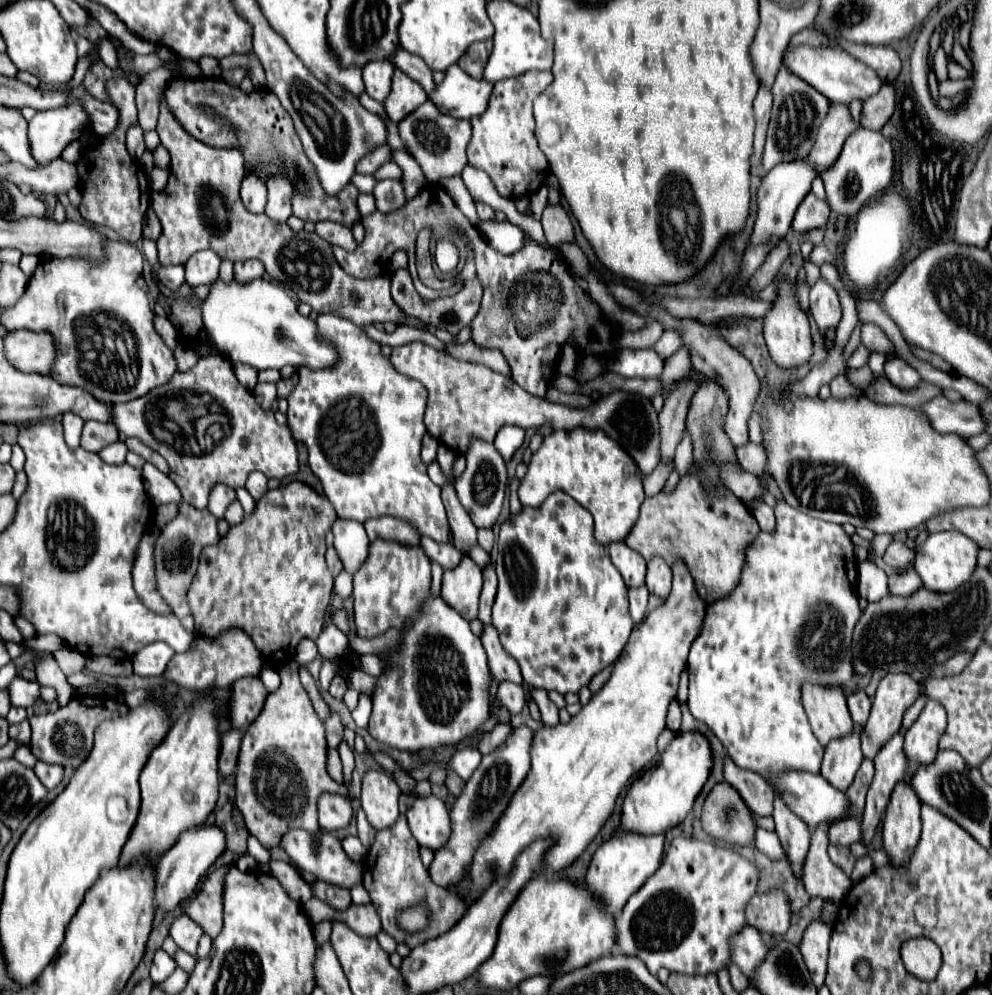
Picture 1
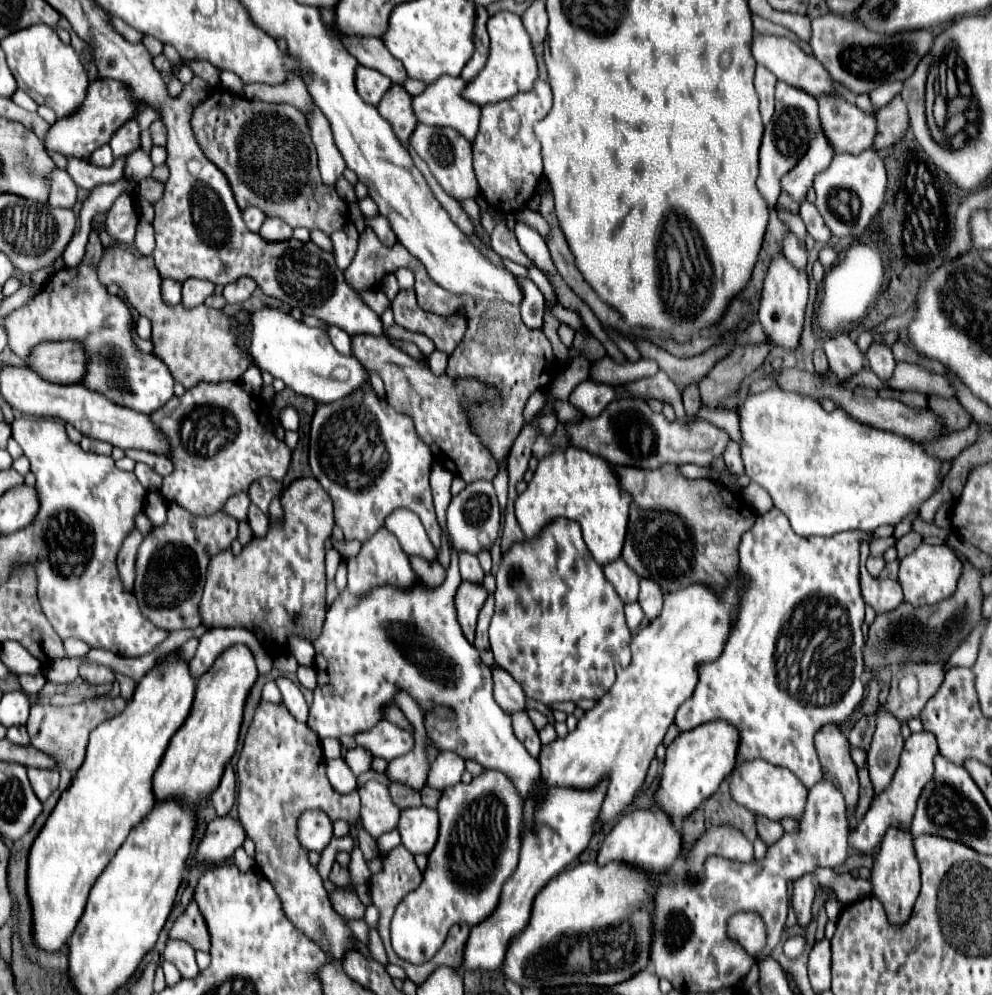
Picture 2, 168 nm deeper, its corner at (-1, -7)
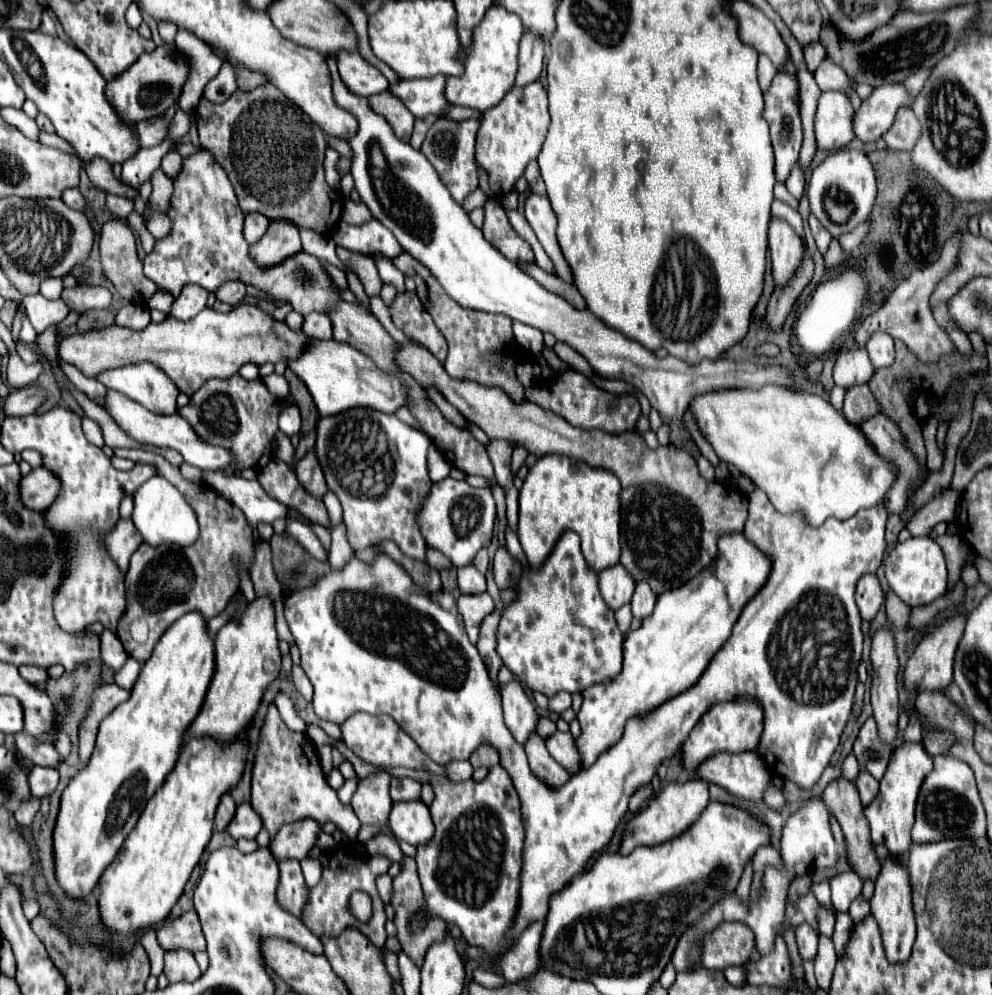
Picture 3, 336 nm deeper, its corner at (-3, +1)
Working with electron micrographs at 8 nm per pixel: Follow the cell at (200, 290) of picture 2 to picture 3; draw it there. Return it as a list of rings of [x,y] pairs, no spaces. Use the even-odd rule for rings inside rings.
[[[188,284],[184,286],[182,294],[174,300],[170,316],[176,320],[190,320],[194,318],[200,310],[206,308],[206,300],[208,300],[208,292],[196,284]]]

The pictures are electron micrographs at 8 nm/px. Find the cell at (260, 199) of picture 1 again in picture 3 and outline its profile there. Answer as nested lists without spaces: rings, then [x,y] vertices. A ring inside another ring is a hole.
[[[260,212],[246,214],[246,218],[244,218],[244,238],[246,238],[246,242],[256,244],[264,236],[264,232],[268,230],[268,224],[270,224],[270,220],[264,218]]]

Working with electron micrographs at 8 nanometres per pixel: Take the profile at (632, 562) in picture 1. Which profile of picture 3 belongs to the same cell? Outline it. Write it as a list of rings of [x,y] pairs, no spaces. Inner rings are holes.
[[[616,564],[598,574],[598,586],[600,586],[600,596],[604,598],[606,606],[610,610],[618,610],[620,606],[630,602],[636,582],[624,570],[624,566]]]

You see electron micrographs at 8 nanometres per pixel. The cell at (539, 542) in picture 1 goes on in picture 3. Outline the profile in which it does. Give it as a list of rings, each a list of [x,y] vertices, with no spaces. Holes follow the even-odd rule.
[[[572,530],[564,532],[538,572],[534,572],[532,568],[524,570],[516,592],[516,602],[506,606],[500,618],[498,654],[502,656],[504,666],[508,666],[520,682],[550,698],[558,692],[582,692],[588,686],[594,686],[604,678],[612,678],[620,672],[624,634],[618,630],[614,612],[608,612],[604,600],[600,598],[598,574],[590,570],[584,560],[578,534],[574,534]]]

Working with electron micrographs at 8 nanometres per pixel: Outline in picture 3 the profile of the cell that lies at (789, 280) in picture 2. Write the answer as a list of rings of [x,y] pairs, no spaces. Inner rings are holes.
[[[772,218],[768,226],[768,250],[772,258],[772,276],[776,286],[784,286],[800,266],[804,252],[800,236],[786,220]]]

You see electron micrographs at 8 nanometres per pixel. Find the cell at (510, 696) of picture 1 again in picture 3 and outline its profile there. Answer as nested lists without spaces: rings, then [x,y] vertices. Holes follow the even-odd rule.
[[[532,734],[526,742],[526,756],[532,774],[542,778],[542,782],[550,788],[558,788],[570,780],[570,774],[548,754],[544,740],[538,734]]]

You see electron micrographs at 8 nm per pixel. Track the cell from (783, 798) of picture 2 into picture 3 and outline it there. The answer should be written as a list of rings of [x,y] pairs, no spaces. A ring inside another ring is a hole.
[[[716,752],[696,768],[696,776],[746,800],[762,800],[766,786],[772,784],[772,774],[754,752]]]

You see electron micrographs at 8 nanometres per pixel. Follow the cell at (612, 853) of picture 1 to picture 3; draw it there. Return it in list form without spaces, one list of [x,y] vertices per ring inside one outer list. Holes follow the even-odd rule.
[[[688,780],[688,782],[670,782],[658,796],[654,796],[638,816],[634,816],[628,826],[622,840],[622,848],[636,848],[636,846],[658,846],[664,844],[678,834],[682,834],[708,806],[708,782],[704,780]]]

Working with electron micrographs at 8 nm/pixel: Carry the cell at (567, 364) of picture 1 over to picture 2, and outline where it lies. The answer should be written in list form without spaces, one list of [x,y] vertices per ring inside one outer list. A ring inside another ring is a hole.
[[[584,380],[580,382],[569,396],[568,401],[572,402],[576,408],[584,412],[584,416],[592,418],[598,416],[606,404],[614,400],[614,388],[608,384],[600,384],[594,380]]]

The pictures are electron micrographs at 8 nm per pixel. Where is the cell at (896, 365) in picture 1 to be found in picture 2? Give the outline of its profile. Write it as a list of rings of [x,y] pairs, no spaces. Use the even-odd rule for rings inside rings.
[[[872,344],[870,350],[866,352],[866,358],[870,362],[870,370],[880,378],[880,380],[890,380],[894,374],[894,356],[890,348],[882,344]]]

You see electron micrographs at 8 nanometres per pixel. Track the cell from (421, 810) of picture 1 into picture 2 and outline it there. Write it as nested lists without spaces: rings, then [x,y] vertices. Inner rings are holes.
[[[428,806],[406,808],[400,814],[398,830],[402,844],[412,854],[430,854],[438,838],[438,812]]]

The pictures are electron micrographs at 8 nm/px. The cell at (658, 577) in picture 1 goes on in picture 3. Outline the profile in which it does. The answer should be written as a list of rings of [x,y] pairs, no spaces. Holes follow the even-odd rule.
[[[638,582],[630,608],[632,608],[632,616],[634,618],[646,618],[648,614],[652,614],[656,604],[656,594],[650,590],[650,586],[646,582]]]

